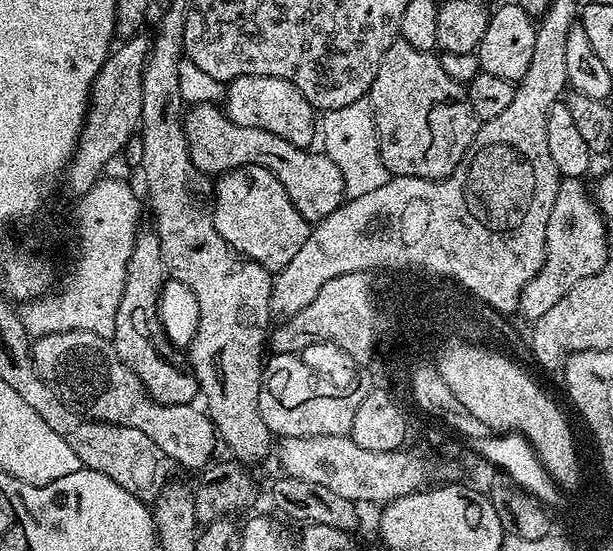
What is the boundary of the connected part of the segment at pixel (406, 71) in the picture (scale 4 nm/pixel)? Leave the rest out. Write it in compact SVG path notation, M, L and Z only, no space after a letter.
M401 38L395 40L389 50L385 50L385 58L381 58L381 70L377 70L377 78L373 78L369 99L375 115L379 157L381 162L385 162L391 176L444 180L446 176L453 174L453 170L475 141L477 121L466 87L453 82L453 78L449 78L449 74L441 70L441 62L435 52L416 50Z

